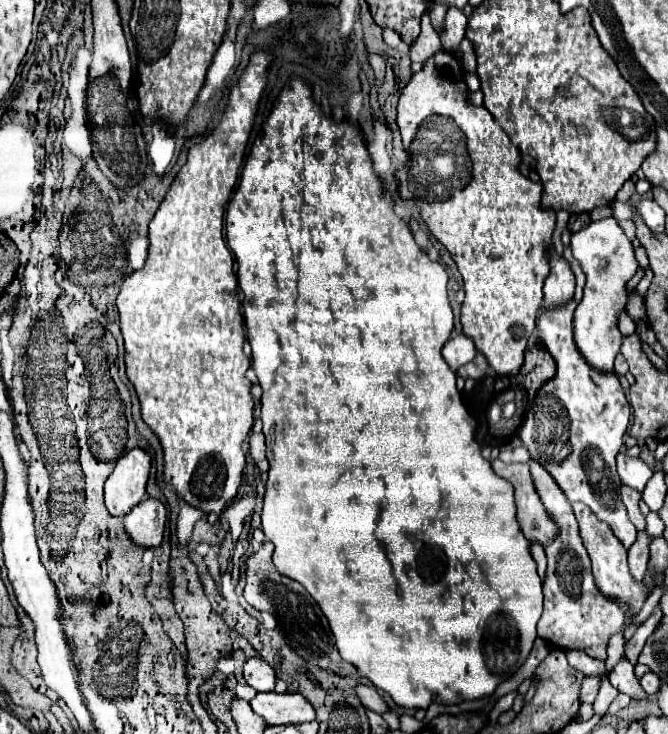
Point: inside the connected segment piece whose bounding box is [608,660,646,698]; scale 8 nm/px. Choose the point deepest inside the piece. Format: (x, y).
(622, 677)

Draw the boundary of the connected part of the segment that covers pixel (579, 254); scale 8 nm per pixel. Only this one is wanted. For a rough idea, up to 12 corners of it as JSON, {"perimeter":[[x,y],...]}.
{"perimeter":[[610,216],[572,234],[586,274],[576,346],[612,372],[638,270]]}

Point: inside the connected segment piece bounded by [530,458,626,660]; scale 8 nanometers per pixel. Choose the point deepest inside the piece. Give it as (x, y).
(577, 616)

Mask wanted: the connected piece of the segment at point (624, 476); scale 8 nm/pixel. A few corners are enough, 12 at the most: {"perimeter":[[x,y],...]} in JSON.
{"perimeter":[[616,456],[622,484],[644,490],[652,470],[640,458]]}

